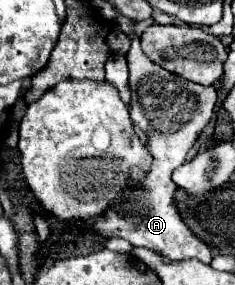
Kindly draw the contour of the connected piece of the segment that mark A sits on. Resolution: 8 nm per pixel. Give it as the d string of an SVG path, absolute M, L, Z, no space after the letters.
M148 18L144 21L138 21L134 23L134 35L132 36L132 45L130 45L130 51L126 53L126 59L128 59L128 69L130 69L130 91L132 91L132 101L130 101L130 117L134 121L134 125L138 125L146 135L148 135L148 151L152 153L154 157L154 163L148 171L148 175L144 175L142 179L132 179L130 177L130 185L132 189L128 189L112 207L108 207L108 211L96 221L96 231L100 235L106 235L106 237L122 237L126 241L130 241L134 247L146 247L154 253L158 253L160 257L164 259L170 259L170 261L178 261L178 259L200 259L202 263L210 263L212 255L210 255L210 249L206 243L202 243L200 239L196 239L190 229L186 227L186 223L180 219L178 211L176 211L176 205L174 205L174 191L176 191L176 185L172 183L170 175L176 167L180 167L184 161L186 161L186 153L190 151L190 147L196 143L200 131L208 125L210 117L212 117L212 111L214 111L214 105L216 105L216 87L204 87L204 85L196 85L196 83L190 83L190 89L184 85L176 85L174 79L176 75L164 71L162 67L158 67L156 63L152 63L144 51L140 49L140 35L145 29L152 25L154 20Z

